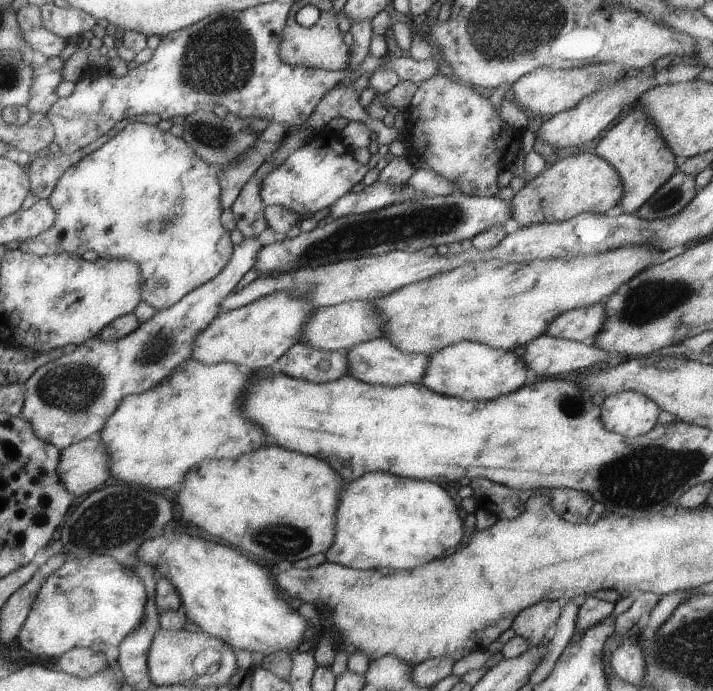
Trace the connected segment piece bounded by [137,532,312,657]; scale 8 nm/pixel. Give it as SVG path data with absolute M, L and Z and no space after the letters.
M180 532L174 533L176 534L174 541L170 541L169 534L168 538L164 538L163 534L160 538L145 541L137 551L137 556L144 563L159 569L163 576L174 584L176 591L180 594L184 614L190 621L197 624L204 633L227 643L234 651L246 650L263 654L264 657L280 653L282 650L288 650L290 654L298 651L300 644L306 638L306 632L312 626L299 610L292 608L290 600L284 600L278 594L276 582L270 578L270 574L262 566L254 564L245 554L240 554L238 550L228 548L224 544L208 542L196 536L180 534Z

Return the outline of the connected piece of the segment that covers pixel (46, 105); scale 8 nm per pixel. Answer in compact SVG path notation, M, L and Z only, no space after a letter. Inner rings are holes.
M60 71L34 76L31 85L31 98L27 105L31 114L47 115L51 105L59 99L55 91L62 80Z

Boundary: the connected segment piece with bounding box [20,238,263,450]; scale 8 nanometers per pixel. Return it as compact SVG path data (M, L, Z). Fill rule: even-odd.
M245 238L240 245L234 246L233 256L230 258L231 262L218 276L184 296L171 308L156 312L152 319L141 323L137 330L134 330L130 335L113 340L101 340L97 336L86 340L70 352L66 352L65 355L61 355L58 359L49 361L38 368L25 383L25 402L20 414L22 418L32 424L36 436L61 450L89 438L92 434L100 433L108 418L113 416L119 408L120 400L128 395L140 395L152 390L160 382L168 379L168 376L176 368L191 359L193 354L192 344L212 323L212 320L221 314L222 300L229 293L232 293L244 274L247 274L255 266L256 256L260 248L263 248L263 246L257 238Z

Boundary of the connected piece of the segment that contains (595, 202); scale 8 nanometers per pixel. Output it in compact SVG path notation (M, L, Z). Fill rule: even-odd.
M580 153L558 160L520 190L510 201L511 218L520 227L568 221L581 213L605 214L620 203L623 185L618 172L597 154Z

